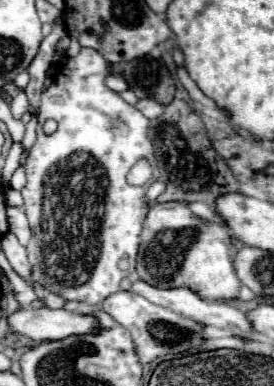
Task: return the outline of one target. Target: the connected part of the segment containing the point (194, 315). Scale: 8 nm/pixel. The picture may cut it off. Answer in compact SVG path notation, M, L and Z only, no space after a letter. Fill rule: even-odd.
M137 279L137 281L133 283L131 291L137 293L137 295L141 295L141 297L145 297L147 301L151 301L151 303L155 303L155 305L167 307L167 309L171 309L171 311L175 311L175 313L179 313L179 315L185 315L185 317L189 317L189 319L193 319L193 321L199 321L199 323L203 323L203 325L213 325L213 327L221 327L221 329L233 329L233 331L235 331L239 337L243 337L243 339L251 333L249 321L245 321L245 313L243 313L243 311L231 307L227 301L203 299L199 293L195 293L195 291L189 289L189 287L159 289L159 287L153 287L153 285Z

